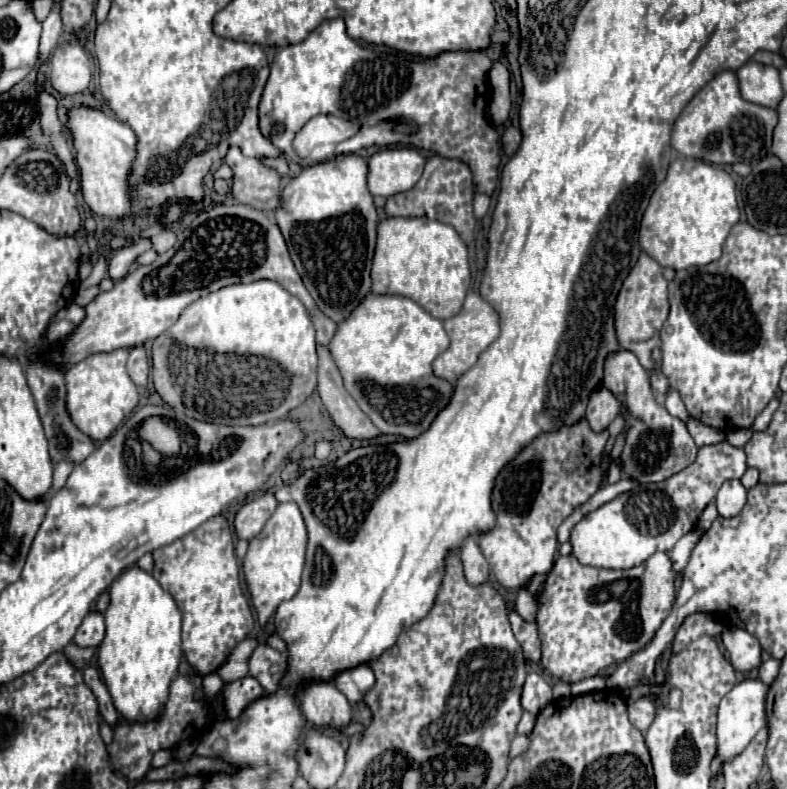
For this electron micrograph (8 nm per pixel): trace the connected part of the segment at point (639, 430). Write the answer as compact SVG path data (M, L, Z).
M618 351L618 355L610 355L606 361L604 387L622 403L620 415L626 419L626 441L620 453L620 469L624 475L638 483L658 483L694 461L694 455L698 453L694 439L686 431L684 421L672 417L666 407L654 399L648 373L638 363L634 353Z

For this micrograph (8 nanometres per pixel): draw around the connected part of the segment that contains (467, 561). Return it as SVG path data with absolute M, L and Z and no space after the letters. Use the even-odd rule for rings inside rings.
M466 539L466 543L462 545L462 551L460 551L460 559L464 563L464 575L470 585L488 583L490 569L488 569L488 563L486 563L476 539Z

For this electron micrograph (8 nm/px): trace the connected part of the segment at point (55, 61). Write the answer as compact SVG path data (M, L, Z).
M62 43L54 49L50 61L50 85L62 93L82 93L92 79L92 61L82 45Z

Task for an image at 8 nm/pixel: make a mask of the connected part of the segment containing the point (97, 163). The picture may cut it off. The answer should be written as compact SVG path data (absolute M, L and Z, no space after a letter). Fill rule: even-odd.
M88 105L70 107L66 111L66 129L76 149L76 167L80 173L80 189L86 205L96 215L108 215L122 219L124 215L132 215L130 205L130 187L128 187L128 171L134 161L134 131L102 109L94 109Z

